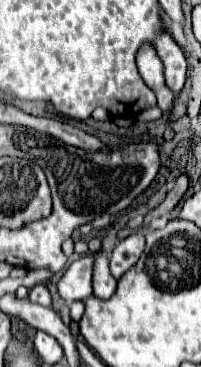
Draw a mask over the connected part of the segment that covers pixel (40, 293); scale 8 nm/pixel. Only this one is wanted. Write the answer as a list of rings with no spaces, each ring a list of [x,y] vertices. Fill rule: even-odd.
[[[36,284],[32,290],[30,290],[30,302],[34,302],[34,304],[40,304],[40,306],[50,306],[50,292],[48,292],[48,288],[44,286],[44,284]]]

